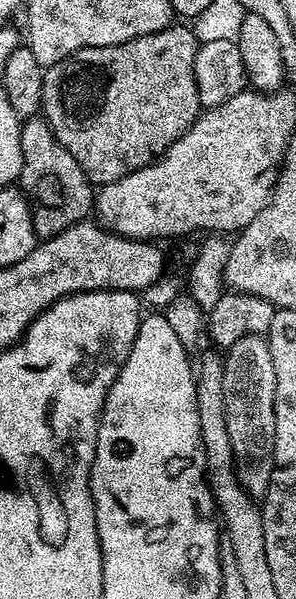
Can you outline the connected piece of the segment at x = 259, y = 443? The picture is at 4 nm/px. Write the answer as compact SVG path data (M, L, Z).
M249 334L230 346L224 354L224 400L226 401L226 419L228 420L228 440L232 440L234 453L234 471L244 489L251 498L258 500L266 493L270 478L274 475L274 437L276 436L276 368L272 368L270 343L263 335Z

